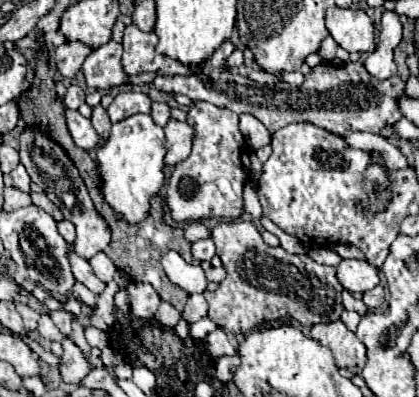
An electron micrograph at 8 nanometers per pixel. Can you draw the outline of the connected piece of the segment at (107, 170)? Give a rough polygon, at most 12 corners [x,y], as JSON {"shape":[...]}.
{"shape":[[137,113],[97,149],[101,193],[129,223],[165,183],[165,133]]}

